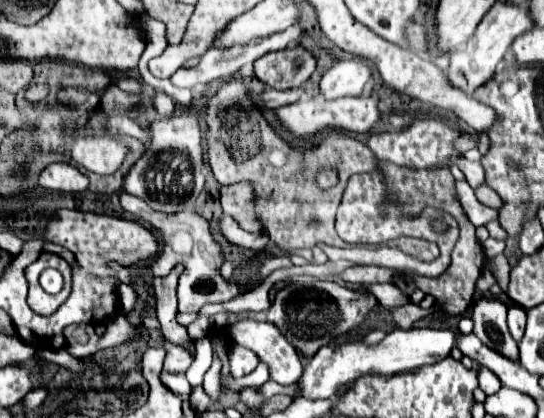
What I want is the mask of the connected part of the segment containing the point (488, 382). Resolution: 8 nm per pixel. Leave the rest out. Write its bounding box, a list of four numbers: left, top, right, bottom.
[478,365,502,395]

